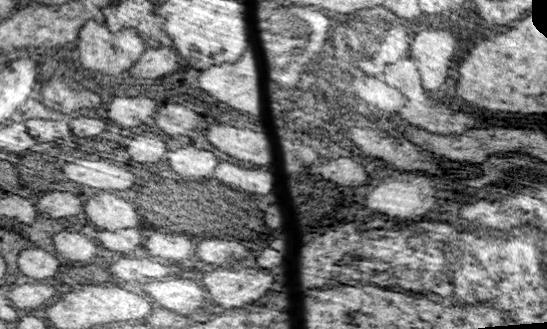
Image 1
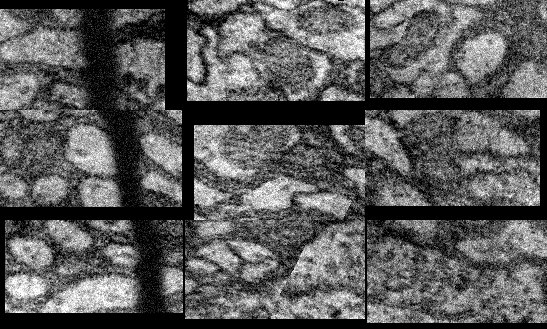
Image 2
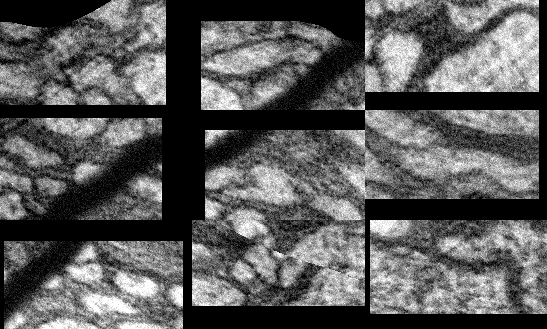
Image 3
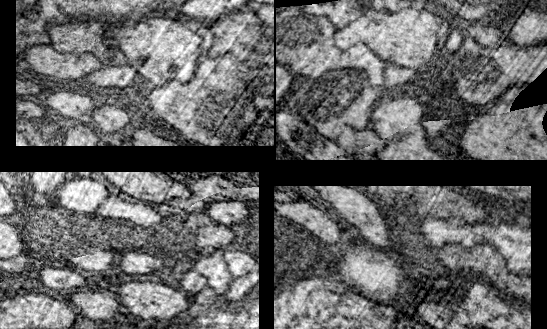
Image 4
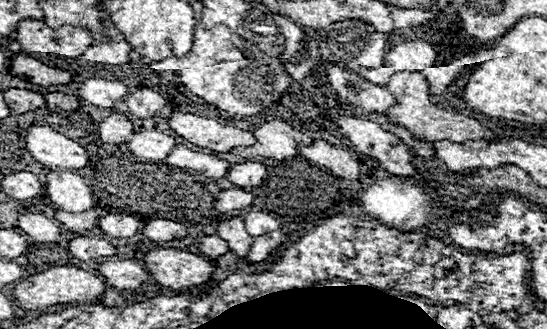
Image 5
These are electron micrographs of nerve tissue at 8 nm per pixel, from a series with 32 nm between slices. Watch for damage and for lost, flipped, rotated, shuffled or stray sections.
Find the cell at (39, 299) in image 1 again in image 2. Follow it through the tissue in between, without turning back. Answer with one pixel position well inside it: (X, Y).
(22, 286)

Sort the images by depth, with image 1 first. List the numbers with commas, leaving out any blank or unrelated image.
1, 3, 5, 4, 2

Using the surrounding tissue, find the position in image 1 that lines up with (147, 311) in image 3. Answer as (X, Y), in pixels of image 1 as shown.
(176, 270)

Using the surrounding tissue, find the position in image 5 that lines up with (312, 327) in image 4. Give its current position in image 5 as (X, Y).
(338, 265)

